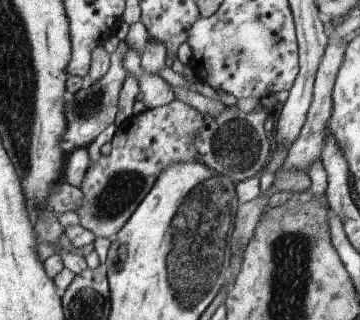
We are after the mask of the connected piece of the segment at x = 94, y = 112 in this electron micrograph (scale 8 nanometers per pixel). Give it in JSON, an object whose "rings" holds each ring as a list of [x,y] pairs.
{"rings":[[[120,41],[117,50],[110,54],[110,68],[107,73],[100,80],[87,83],[82,90],[77,90],[73,96],[66,96],[64,102],[66,130],[62,140],[69,149],[87,148],[107,126],[115,121],[118,99],[125,78],[128,76],[128,71],[124,66],[124,57],[129,50],[130,47],[126,41]]]}

